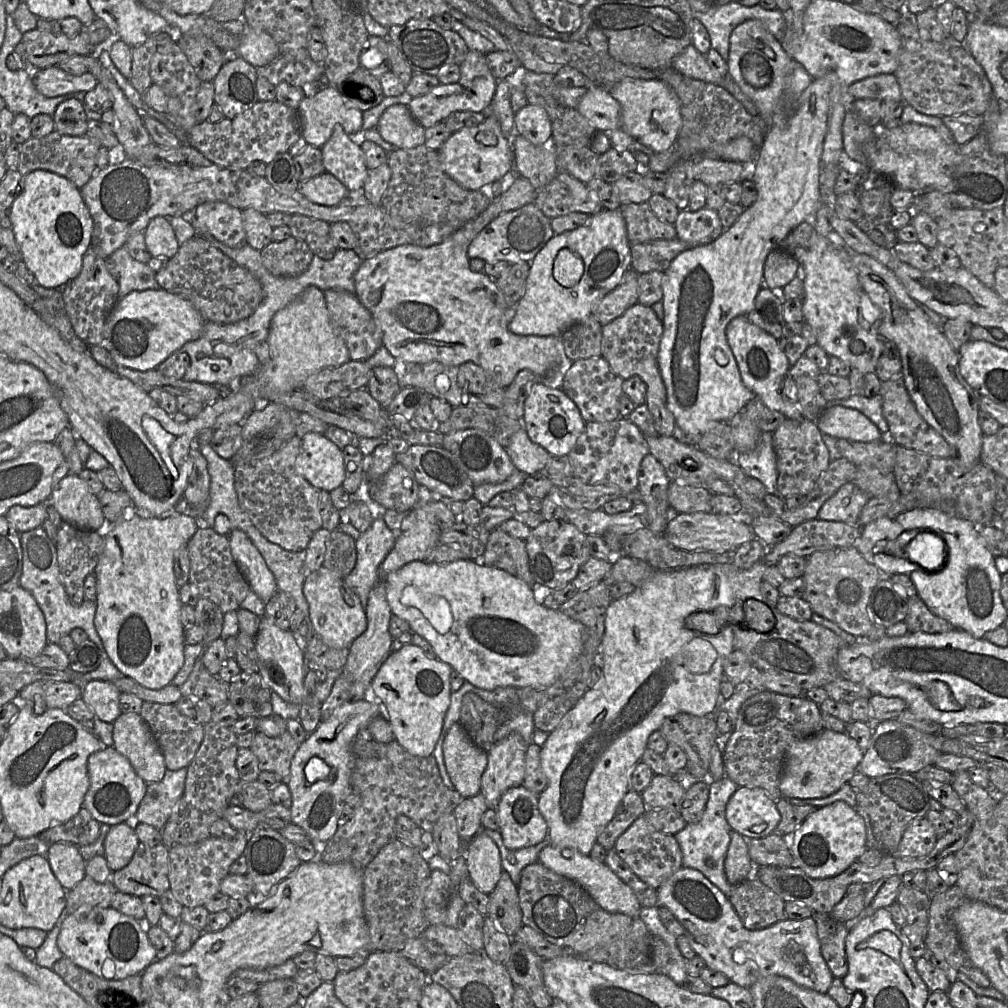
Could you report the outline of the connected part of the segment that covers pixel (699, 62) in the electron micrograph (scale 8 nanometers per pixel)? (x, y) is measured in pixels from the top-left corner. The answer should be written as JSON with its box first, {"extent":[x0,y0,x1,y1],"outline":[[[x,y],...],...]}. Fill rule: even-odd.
{"extent":[671,44,727,90],"outline":[[[690,44],[678,55],[671,68],[689,78],[713,83],[727,90],[727,75],[714,71],[694,45]]]}

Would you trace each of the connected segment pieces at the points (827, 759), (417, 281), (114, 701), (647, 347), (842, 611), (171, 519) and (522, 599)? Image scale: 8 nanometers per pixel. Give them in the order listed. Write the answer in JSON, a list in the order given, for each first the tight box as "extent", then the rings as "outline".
[{"extent":[780,729,864,799],"outline":[[[822,729],[820,732],[795,741],[790,745],[786,754],[785,762],[780,778],[780,791],[785,798],[819,799],[830,796],[837,792],[844,784],[848,784],[858,770],[864,752],[859,748],[858,743],[846,732],[838,733],[832,730]]]},{"extent":[354,177,573,387],"outline":[[[516,177],[506,185],[506,191],[493,198],[483,212],[443,242],[429,247],[399,245],[364,258],[354,276],[355,294],[380,327],[383,346],[401,363],[418,365],[439,362],[447,366],[460,366],[472,362],[492,376],[492,380],[501,387],[508,387],[523,369],[546,379],[562,380],[571,367],[573,361],[565,355],[562,336],[522,336],[510,332],[508,325],[515,315],[516,306],[507,306],[493,278],[484,272],[473,272],[470,268],[467,251],[477,234],[500,214],[535,203],[538,191],[528,179]]]},{"extent":[81,680,122,723],"outline":[[[92,680],[83,686],[81,699],[95,717],[113,723],[122,714],[119,706],[120,693],[112,681]]]},{"extent":[601,303,693,444],"outline":[[[636,303],[621,316],[602,325],[601,356],[607,360],[611,370],[621,378],[638,376],[644,381],[647,386],[645,404],[653,417],[659,435],[673,436],[681,442],[693,444],[693,439],[676,428],[674,415],[666,405],[666,389],[657,362],[663,329],[663,322],[651,307]]]},{"extent":[802,546,885,638],"outline":[[[855,546],[834,548],[827,551],[815,552],[807,557],[806,567],[802,575],[805,583],[803,599],[808,602],[814,613],[835,623],[844,631],[857,638],[864,638],[873,628],[874,624],[868,614],[868,603],[871,593],[877,583],[885,576],[873,564],[867,562]]]},{"extent":[94,509,200,689],"outline":[[[135,509],[103,530],[104,544],[95,568],[97,598],[94,625],[104,649],[117,669],[149,689],[161,689],[172,683],[184,664],[184,632],[180,620],[181,601],[174,577],[175,554],[187,547],[200,526],[191,512],[172,512],[166,516],[143,517]]]},{"extent":[384,559,586,691],"outline":[[[462,559],[445,564],[411,561],[400,569],[384,576],[384,585],[392,614],[405,620],[410,626],[410,631],[425,638],[441,661],[448,663],[465,681],[483,690],[491,691],[502,687],[528,688],[550,686],[559,680],[574,664],[584,646],[586,630],[581,623],[569,618],[560,610],[546,608],[536,601],[532,586],[527,585],[502,569],[487,566],[481,563],[480,560]]]}]

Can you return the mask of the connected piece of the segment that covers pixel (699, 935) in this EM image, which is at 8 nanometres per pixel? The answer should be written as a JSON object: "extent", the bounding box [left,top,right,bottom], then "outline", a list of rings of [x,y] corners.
{"extent":[658,867,834,993],"outline":[[[681,867],[664,881],[658,891],[659,907],[666,906],[682,924],[684,935],[707,967],[725,974],[730,982],[750,988],[757,980],[777,975],[791,979],[799,986],[827,993],[834,979],[821,953],[817,925],[813,917],[803,920],[782,920],[761,930],[746,929],[728,897],[700,871]]]}

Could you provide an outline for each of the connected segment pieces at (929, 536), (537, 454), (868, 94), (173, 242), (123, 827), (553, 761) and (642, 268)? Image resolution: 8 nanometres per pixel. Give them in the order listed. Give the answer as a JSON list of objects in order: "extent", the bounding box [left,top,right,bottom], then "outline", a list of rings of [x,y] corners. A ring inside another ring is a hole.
[{"extent":[907,531,946,568],"outline":[[[919,531],[907,547],[908,558],[924,568],[934,568],[946,561],[942,537],[930,531]]]},{"extent":[505,427,549,475],"outline":[[[524,427],[511,437],[505,450],[516,469],[527,475],[544,470],[549,459],[549,453],[530,440]]]},{"extent":[848,74,903,101],"outline":[[[880,74],[854,82],[848,88],[855,99],[869,98],[882,101],[903,101],[895,74]]]},{"extent":[144,216,180,257],"outline":[[[156,216],[150,220],[144,230],[145,244],[154,257],[174,256],[180,246],[173,227],[164,216]]]},{"extent":[104,822,140,872],"outline":[[[126,822],[111,826],[104,840],[104,857],[112,872],[127,866],[140,841],[130,825]]]},{"extent":[538,564,734,855],"outline":[[[701,564],[697,566],[675,569],[658,570],[629,595],[613,600],[607,609],[605,617],[605,631],[602,639],[603,681],[592,690],[588,690],[575,706],[565,715],[558,727],[549,733],[545,744],[541,747],[540,763],[546,778],[546,787],[538,796],[539,811],[548,826],[550,844],[558,848],[573,848],[574,850],[590,855],[598,836],[613,819],[625,794],[631,789],[631,776],[636,765],[641,761],[647,748],[649,736],[656,730],[661,731],[664,720],[668,717],[687,713],[695,716],[713,716],[721,703],[720,684],[724,678],[724,663],[734,650],[734,633],[729,623],[716,628],[708,620],[711,613],[703,612],[711,604],[719,605],[719,596],[715,597],[715,578],[720,564]],[[695,622],[700,629],[695,629]]]},{"extent":[631,239,695,275],"outline":[[[678,239],[655,240],[632,244],[631,267],[640,275],[651,271],[665,272],[672,260],[684,250],[695,247]]]}]

